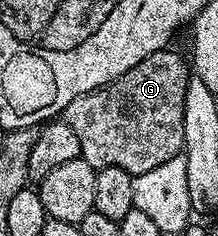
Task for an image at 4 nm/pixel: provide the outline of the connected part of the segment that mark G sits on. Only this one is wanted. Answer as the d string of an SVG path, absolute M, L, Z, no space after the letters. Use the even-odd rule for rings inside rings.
M168 47L161 51L153 51L137 63L137 67L129 67L125 75L117 75L107 85L89 91L85 95L77 95L73 103L63 110L62 120L73 127L77 134L77 143L81 143L81 155L97 171L105 167L121 167L132 175L152 171L160 167L161 163L171 160L183 152L183 136L185 135L185 91L189 79L193 76L192 70L183 62L179 53Z

